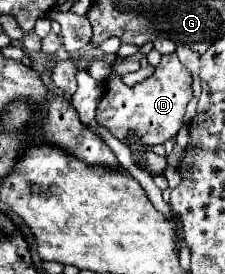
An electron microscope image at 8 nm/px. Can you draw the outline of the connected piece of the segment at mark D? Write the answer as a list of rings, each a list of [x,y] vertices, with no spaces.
[[[176,54],[162,56],[154,76],[136,86],[126,86],[120,78],[108,78],[106,92],[96,110],[96,122],[108,128],[122,142],[128,132],[136,132],[146,146],[164,144],[182,128],[186,106],[194,98],[192,80],[192,72],[178,60]]]

